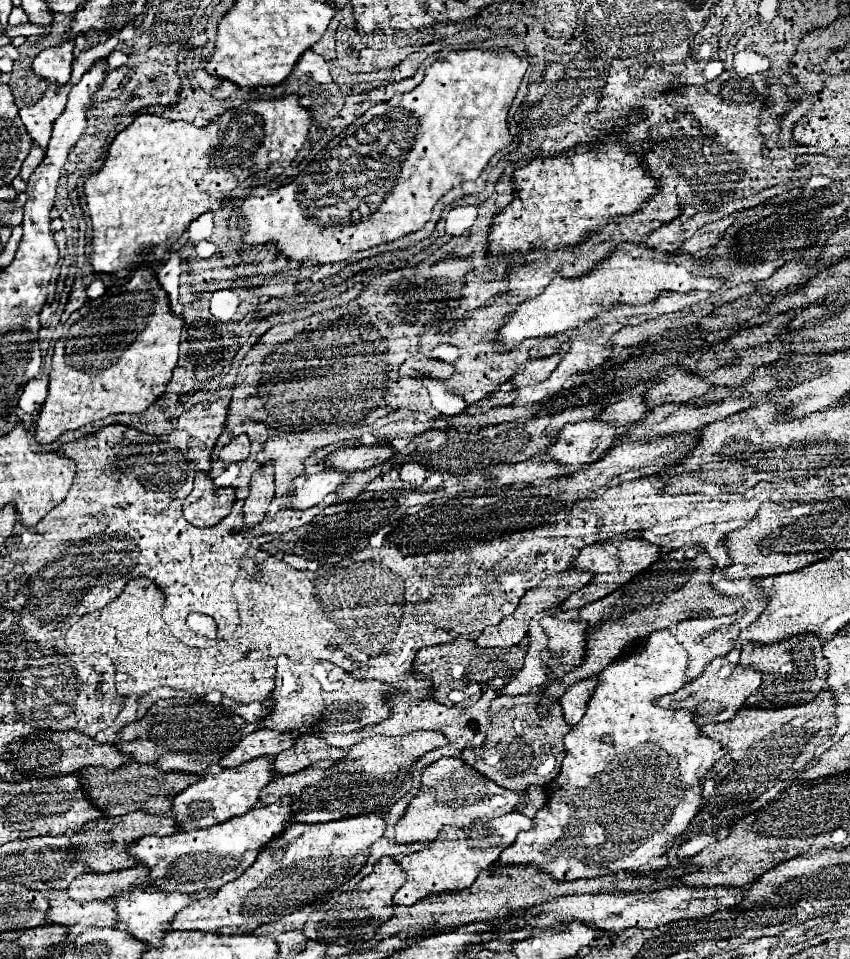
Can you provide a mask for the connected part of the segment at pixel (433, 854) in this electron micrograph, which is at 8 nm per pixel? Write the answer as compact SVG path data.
M508 812L498 818L478 818L466 828L444 826L438 838L428 848L414 854L406 854L398 862L398 866L406 874L406 882L394 894L394 904L412 906L430 892L462 890L470 886L476 880L478 872L496 862L500 852L516 840L518 832L528 828L532 828L532 820L522 812Z

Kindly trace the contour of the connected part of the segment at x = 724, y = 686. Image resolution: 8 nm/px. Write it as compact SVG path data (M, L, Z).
M716 658L704 668L704 672L698 678L682 686L680 692L660 696L656 700L656 706L672 708L672 710L692 710L694 722L700 726L714 724L714 722L726 722L744 706L744 700L752 692L756 692L760 682L762 682L760 672L756 672L754 668L740 668L736 664L730 664L726 658Z

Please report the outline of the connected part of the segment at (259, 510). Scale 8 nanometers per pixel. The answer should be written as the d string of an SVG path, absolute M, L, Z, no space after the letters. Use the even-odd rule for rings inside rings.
M262 464L250 478L250 496L244 502L244 522L246 526L254 526L268 512L270 500L274 498L274 476L272 464Z

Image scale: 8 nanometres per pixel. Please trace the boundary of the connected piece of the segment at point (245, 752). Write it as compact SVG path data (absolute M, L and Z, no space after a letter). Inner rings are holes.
M268 728L256 730L246 734L236 748L232 748L226 756L220 758L222 768L234 768L240 766L246 760L254 760L260 756L278 756L282 750L292 748L294 736L290 732L274 732Z

